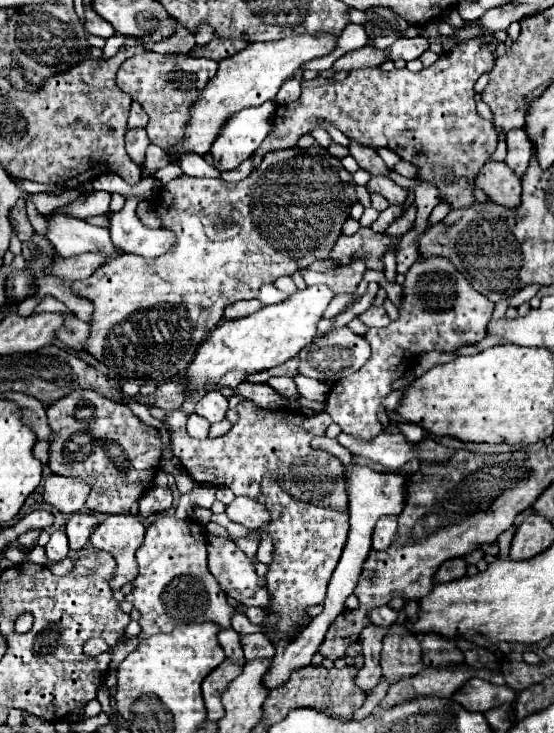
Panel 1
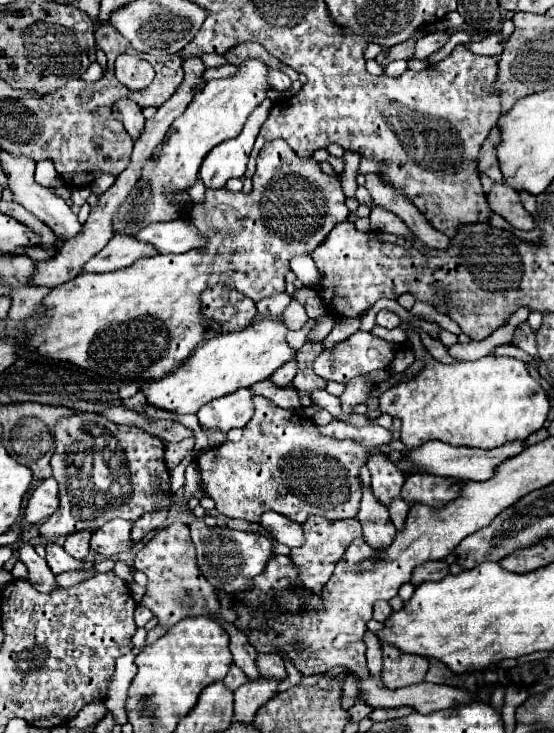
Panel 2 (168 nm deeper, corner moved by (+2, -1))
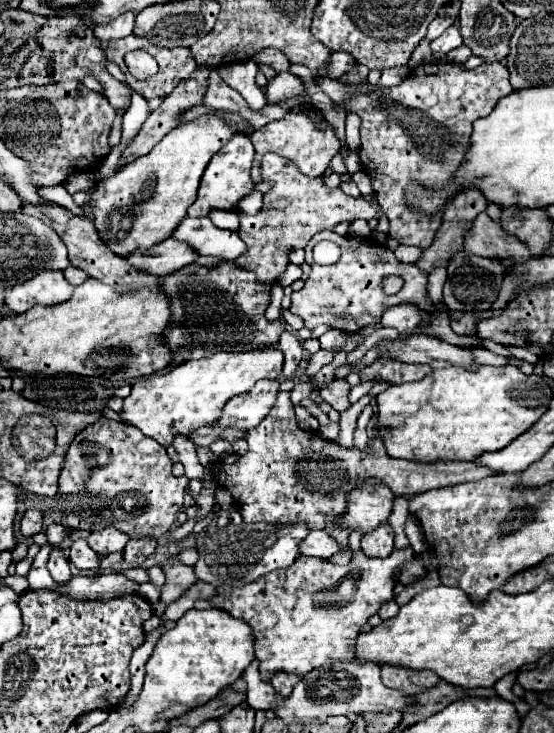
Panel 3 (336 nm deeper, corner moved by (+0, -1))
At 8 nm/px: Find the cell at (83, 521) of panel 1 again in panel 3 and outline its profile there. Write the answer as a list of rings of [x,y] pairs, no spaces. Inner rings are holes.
[[[76,539],[70,547],[70,561],[78,567],[78,569],[98,569],[100,563],[98,563],[98,555],[90,549],[90,545],[86,543],[86,539]]]

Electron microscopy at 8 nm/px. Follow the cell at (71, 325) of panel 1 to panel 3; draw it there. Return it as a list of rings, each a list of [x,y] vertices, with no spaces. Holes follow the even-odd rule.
[[[38,269],[32,279],[16,281],[4,289],[4,301],[10,311],[24,313],[32,305],[53,305],[70,299],[73,286],[66,280],[62,271]]]

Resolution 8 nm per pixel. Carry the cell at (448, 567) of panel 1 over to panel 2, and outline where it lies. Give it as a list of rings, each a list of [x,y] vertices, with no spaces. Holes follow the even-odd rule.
[[[432,561],[432,563],[424,563],[420,567],[416,567],[412,571],[412,585],[420,585],[424,581],[438,581],[444,579],[448,575],[448,565],[444,561]]]

